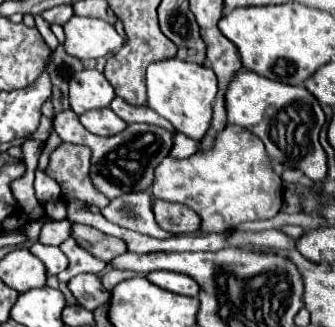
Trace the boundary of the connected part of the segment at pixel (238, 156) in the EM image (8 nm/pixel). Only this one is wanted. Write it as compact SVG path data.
M227 124L215 138L215 148L185 160L163 158L155 168L151 194L169 202L183 202L201 216L201 230L225 232L249 220L273 218L283 204L283 182L271 170L263 142L245 128Z

